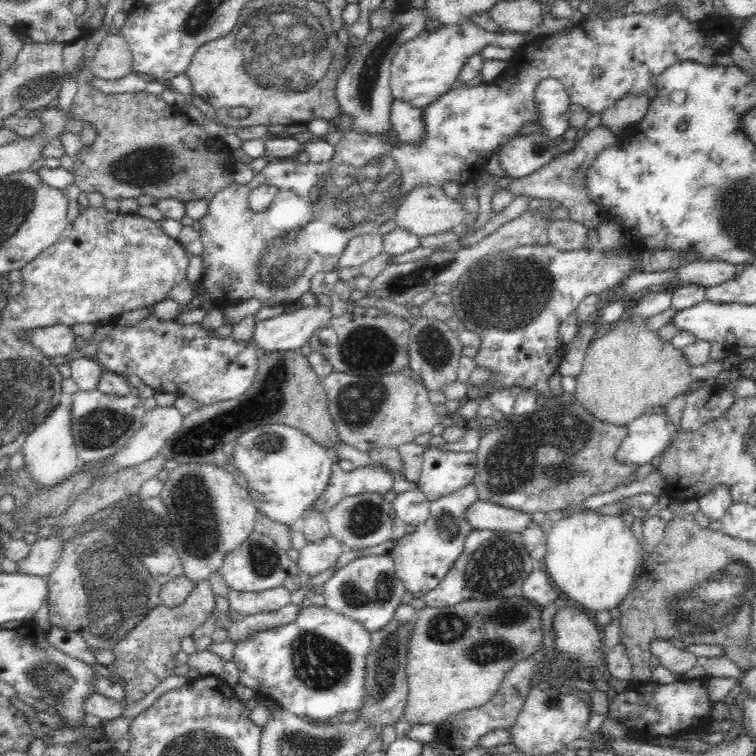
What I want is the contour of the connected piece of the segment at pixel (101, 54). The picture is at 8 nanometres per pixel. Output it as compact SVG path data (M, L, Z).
M108 34L95 51L88 67L93 76L116 80L133 72L133 54L122 34Z

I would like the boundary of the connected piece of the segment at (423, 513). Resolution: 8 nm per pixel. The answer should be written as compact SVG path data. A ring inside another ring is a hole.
M417 488L398 494L392 503L393 516L406 524L418 526L427 521L431 513L431 501Z

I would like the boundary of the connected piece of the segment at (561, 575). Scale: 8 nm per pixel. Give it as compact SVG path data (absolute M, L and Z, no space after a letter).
M575 509L572 516L549 525L543 567L553 584L568 596L570 603L594 612L612 610L624 600L631 589L635 574L639 572L639 544L632 531L632 527L626 525L622 515L606 515L599 513L598 509Z

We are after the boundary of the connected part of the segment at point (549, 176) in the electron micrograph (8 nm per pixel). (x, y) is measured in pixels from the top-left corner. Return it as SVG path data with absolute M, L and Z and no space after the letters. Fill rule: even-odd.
M600 126L594 128L586 133L572 150L560 153L536 172L512 182L509 186L510 192L514 192L516 197L523 194L524 196L530 196L530 198L558 201L561 206L568 208L570 220L580 222L588 228L596 230L602 222L603 216L599 206L593 201L586 188L585 172L598 156L598 153L614 146L616 140L617 135L610 132L610 129Z

